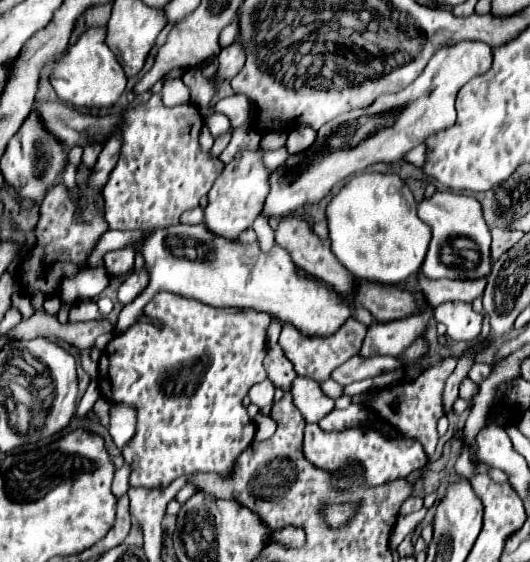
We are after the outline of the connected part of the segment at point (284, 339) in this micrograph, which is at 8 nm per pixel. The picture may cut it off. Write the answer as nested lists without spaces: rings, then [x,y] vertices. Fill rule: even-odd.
[[[348,318],[334,334],[330,336],[304,336],[300,330],[296,330],[296,326],[282,326],[282,334],[280,334],[280,346],[284,348],[286,356],[292,360],[296,374],[300,376],[308,376],[316,382],[326,382],[330,380],[330,374],[344,364],[352,354],[356,354],[362,346],[362,340],[366,336],[366,326],[354,318]]]

